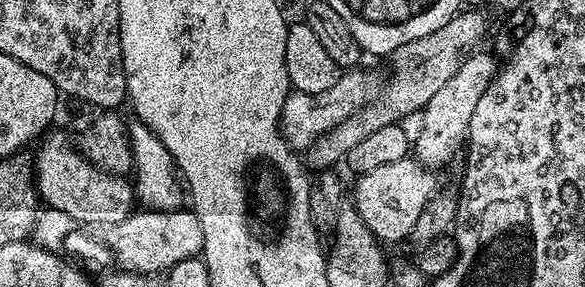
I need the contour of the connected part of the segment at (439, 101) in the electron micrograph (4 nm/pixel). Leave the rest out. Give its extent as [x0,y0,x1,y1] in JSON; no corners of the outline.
[414,50,498,170]

